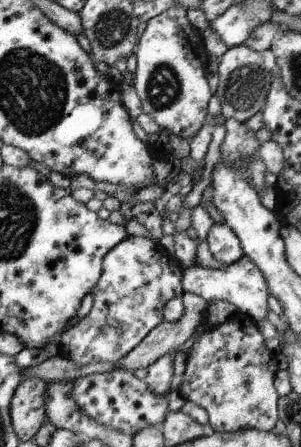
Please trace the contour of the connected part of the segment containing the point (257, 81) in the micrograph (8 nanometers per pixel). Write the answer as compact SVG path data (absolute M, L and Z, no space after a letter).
M248 44L228 48L222 56L218 57L218 60L219 83L216 94L221 101L222 117L225 120L234 118L246 122L252 115L264 109L267 95L273 83L273 76L264 68L262 54L248 47Z

